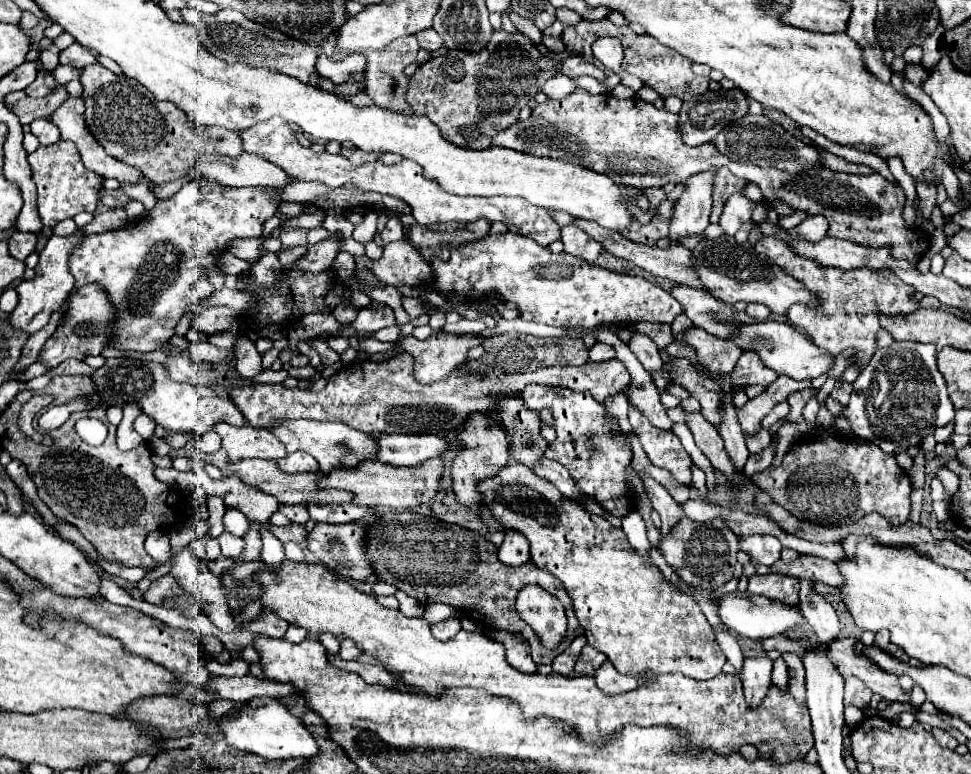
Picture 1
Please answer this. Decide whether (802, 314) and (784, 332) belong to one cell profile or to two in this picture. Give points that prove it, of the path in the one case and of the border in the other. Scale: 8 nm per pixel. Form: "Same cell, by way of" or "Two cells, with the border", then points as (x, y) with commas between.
Two cells, with the border (786, 319), (794, 327), (809, 335), (809, 338), (818, 347), (827, 349), (835, 356)

